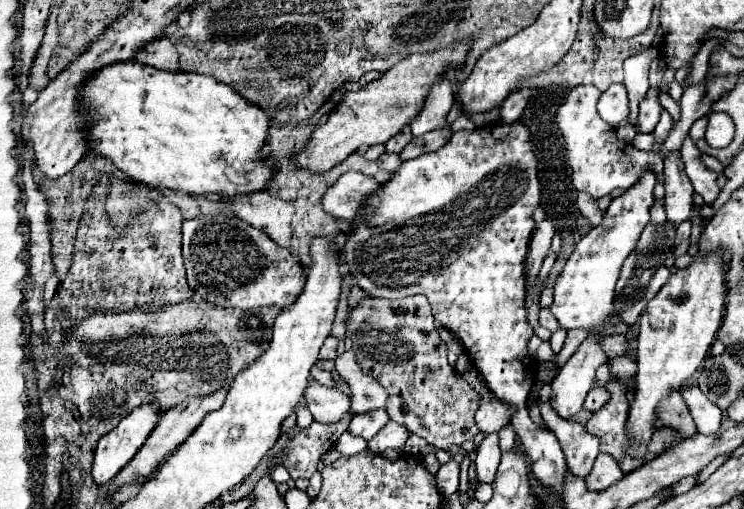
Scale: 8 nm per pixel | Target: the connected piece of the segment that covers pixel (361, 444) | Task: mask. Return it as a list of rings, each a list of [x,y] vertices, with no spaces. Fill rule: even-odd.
[[[346,431],[346,433],[338,439],[336,449],[338,449],[342,455],[350,457],[350,455],[356,455],[356,453],[366,451],[366,441],[364,441],[364,439],[358,439],[358,437],[354,437],[350,431]]]

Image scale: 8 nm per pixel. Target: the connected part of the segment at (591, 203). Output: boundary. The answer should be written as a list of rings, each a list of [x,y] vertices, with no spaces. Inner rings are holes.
[[[578,193],[578,209],[584,217],[596,217],[596,225],[600,225],[604,213],[598,209],[596,205],[596,199],[588,193]]]

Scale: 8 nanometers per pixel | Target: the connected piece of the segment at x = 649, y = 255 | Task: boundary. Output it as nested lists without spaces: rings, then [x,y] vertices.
[[[664,199],[654,201],[650,207],[650,221],[644,227],[634,251],[626,257],[620,279],[616,283],[612,315],[616,315],[620,323],[626,323],[628,329],[636,323],[636,319],[642,315],[642,311],[646,309],[650,299],[654,299],[654,295],[660,291],[662,283],[666,283],[666,279],[670,277],[670,269],[664,265],[664,261],[666,261],[666,253],[674,247],[674,239],[676,239],[676,225],[666,219]]]

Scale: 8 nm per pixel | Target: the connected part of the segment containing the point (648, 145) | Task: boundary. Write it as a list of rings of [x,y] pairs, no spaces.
[[[638,133],[631,144],[634,149],[649,151],[654,147],[654,135],[652,133]]]

